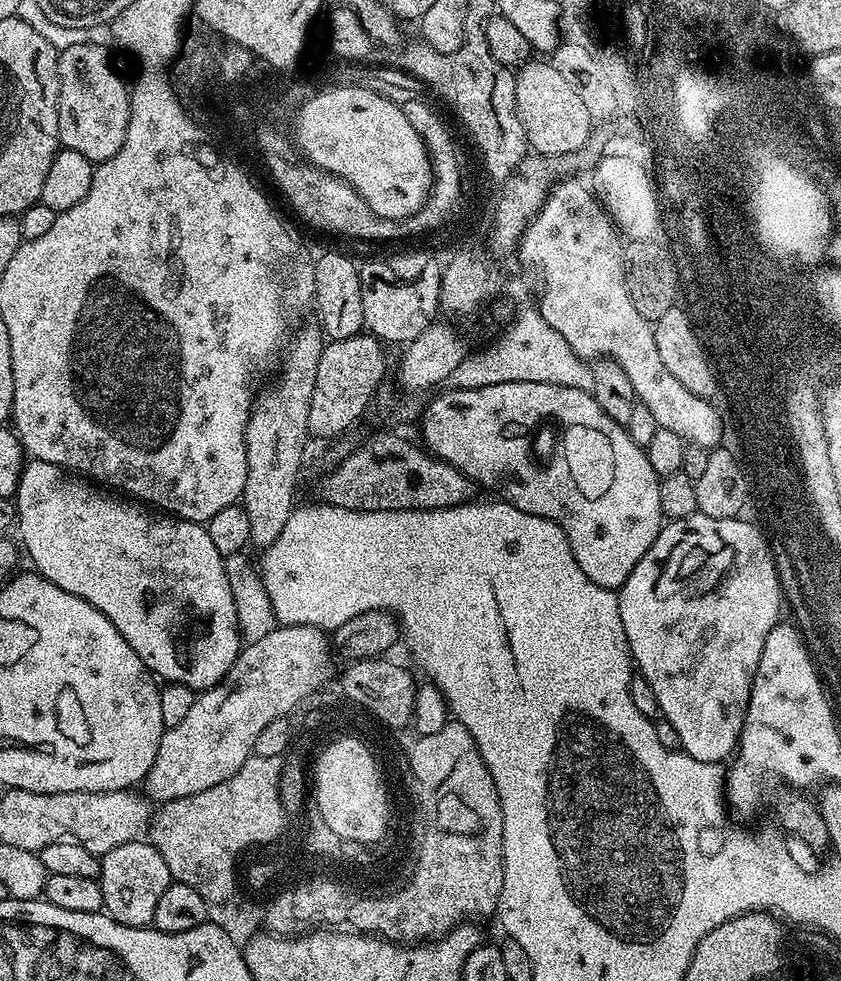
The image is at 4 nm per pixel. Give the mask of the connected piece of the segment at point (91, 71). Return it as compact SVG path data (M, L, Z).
M103 43L79 44L63 49L58 56L58 134L63 147L78 150L82 158L108 160L122 146L128 129L130 88L112 69L112 60Z

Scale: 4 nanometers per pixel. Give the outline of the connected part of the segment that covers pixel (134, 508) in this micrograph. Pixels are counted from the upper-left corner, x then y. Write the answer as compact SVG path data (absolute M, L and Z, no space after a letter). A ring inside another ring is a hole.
M29 459L24 465L16 487L14 503L16 506L15 523L18 528L20 524L21 541L19 540L19 543L22 548L22 543L24 543L24 548L28 551L29 558L32 559L31 567L39 575L54 582L54 586L90 602L90 606L94 606L99 612L106 614L106 618L110 618L110 622L114 622L118 634L122 634L122 638L126 638L126 642L130 642L134 654L138 654L138 658L142 658L142 662L153 676L164 682L185 684L191 688L203 690L220 683L224 675L232 669L242 647L240 624L236 621L237 610L234 606L234 598L230 594L230 582L226 582L224 557L221 556L218 546L214 546L214 542L210 542L210 534L203 523L182 520L171 514L161 514L159 511L149 510L135 498L121 498L111 491L101 490L95 483L89 482L79 475L54 466L50 462L34 459Z

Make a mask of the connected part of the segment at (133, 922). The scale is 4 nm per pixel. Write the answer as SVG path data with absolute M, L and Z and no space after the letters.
M147 839L131 840L122 846L114 846L107 854L100 857L100 875L98 877L102 886L102 898L104 899L104 912L112 919L131 928L144 928L152 924L154 910L162 898L162 894L172 883L170 866L166 866L166 858L158 854L158 850Z

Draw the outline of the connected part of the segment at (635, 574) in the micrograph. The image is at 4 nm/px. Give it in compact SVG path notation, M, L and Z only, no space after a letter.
M695 511L689 515L672 518L661 527L658 538L646 554L634 566L630 578L618 590L620 597L620 613L622 614L622 630L626 630L626 642L635 671L654 690L654 698L658 698L660 716L674 726L675 733L681 739L682 751L688 756L698 758L698 762L720 764L727 761L735 753L740 742L740 731L746 718L746 710L750 702L752 679L758 670L758 658L762 658L762 646L766 646L766 634L781 619L782 591L776 572L776 564L765 533L749 520L727 520L726 518L710 518Z

